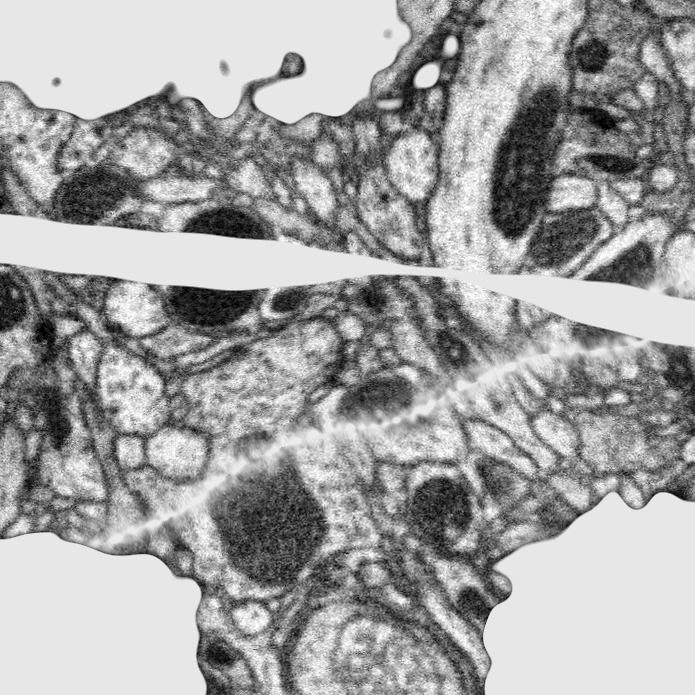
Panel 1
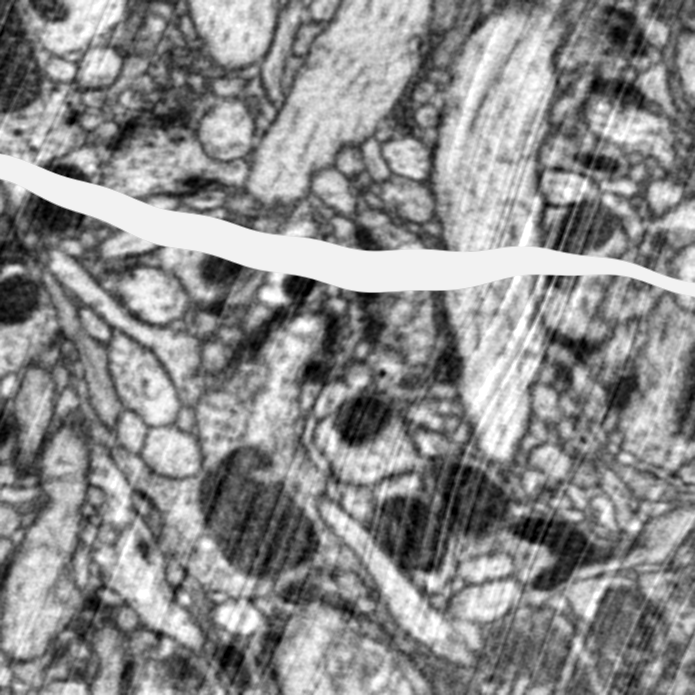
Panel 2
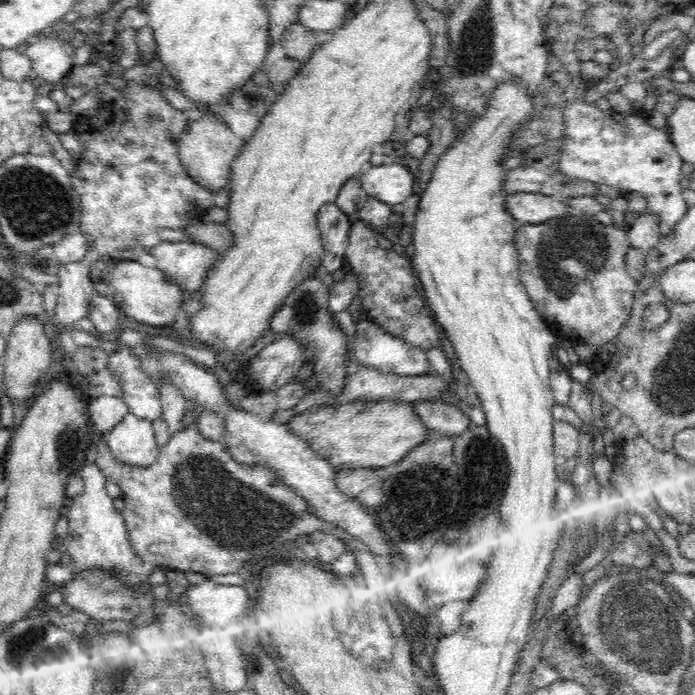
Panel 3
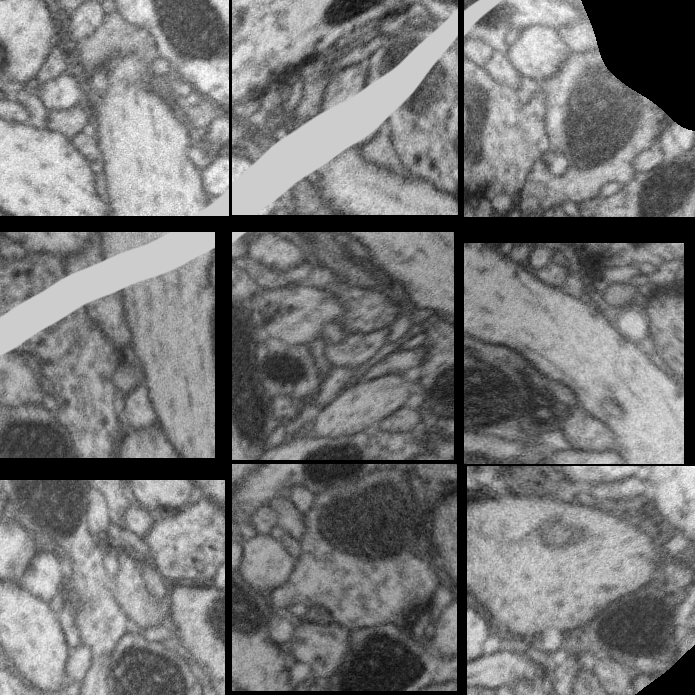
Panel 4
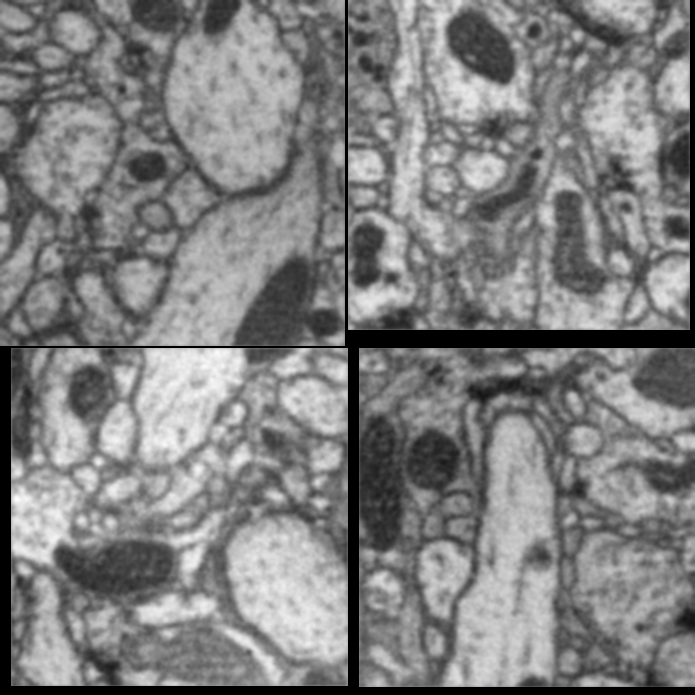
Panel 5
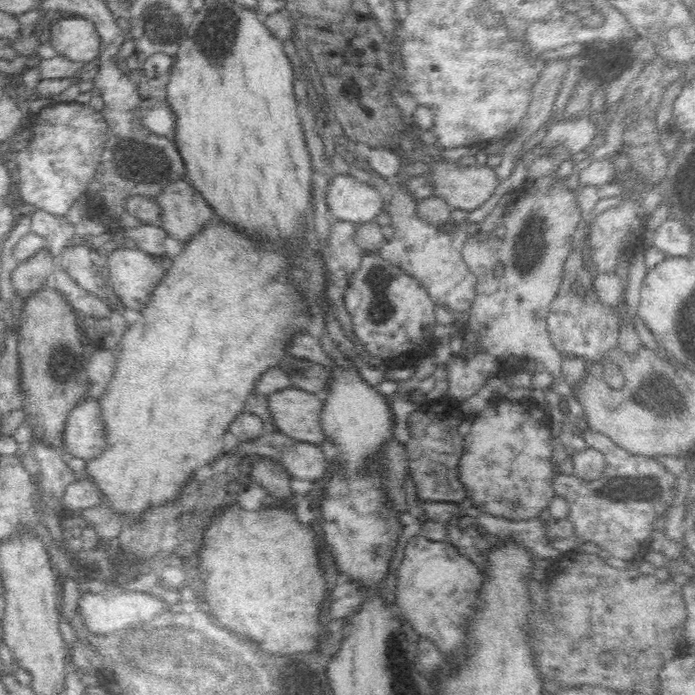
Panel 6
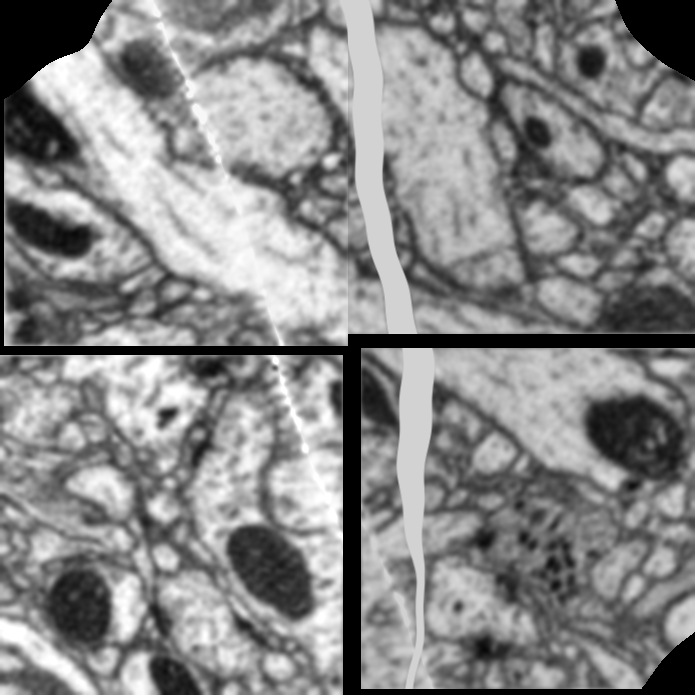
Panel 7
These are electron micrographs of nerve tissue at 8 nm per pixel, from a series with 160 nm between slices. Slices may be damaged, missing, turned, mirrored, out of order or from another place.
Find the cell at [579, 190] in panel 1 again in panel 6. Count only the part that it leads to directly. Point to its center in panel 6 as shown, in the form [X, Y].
[470, 187]

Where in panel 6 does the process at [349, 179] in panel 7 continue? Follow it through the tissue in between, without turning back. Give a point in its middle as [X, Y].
[271, 476]

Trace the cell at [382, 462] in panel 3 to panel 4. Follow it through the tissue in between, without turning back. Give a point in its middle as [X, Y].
[376, 400]

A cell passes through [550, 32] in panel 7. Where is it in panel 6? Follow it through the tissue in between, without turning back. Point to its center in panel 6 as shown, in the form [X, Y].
[9, 395]

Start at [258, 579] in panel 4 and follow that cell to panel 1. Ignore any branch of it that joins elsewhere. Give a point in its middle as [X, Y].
[180, 454]

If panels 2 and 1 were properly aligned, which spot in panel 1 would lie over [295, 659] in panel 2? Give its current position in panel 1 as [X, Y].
[298, 651]

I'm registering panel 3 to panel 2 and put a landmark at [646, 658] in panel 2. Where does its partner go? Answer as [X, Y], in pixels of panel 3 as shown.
[646, 657]

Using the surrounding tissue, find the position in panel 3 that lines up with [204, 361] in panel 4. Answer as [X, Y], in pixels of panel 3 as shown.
[270, 278]

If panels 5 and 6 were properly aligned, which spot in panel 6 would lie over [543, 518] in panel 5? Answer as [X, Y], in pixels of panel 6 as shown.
[539, 532]

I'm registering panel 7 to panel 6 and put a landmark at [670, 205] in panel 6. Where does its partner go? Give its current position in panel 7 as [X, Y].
[182, 663]

